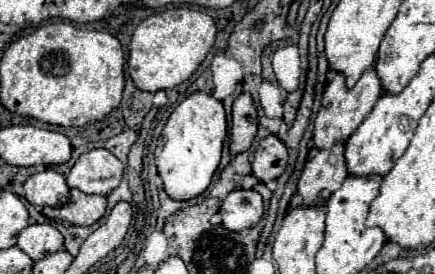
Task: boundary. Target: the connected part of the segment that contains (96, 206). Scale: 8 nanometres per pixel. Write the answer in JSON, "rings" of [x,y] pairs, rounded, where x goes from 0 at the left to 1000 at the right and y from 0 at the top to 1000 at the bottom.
{"rings":[[[163,686],[163,723],[149,752],[136,752],[136,759],[103,752],[99,781],[126,810],[209,825],[241,781],[241,759],[246,759],[241,715],[205,715],[177,686]]]}

